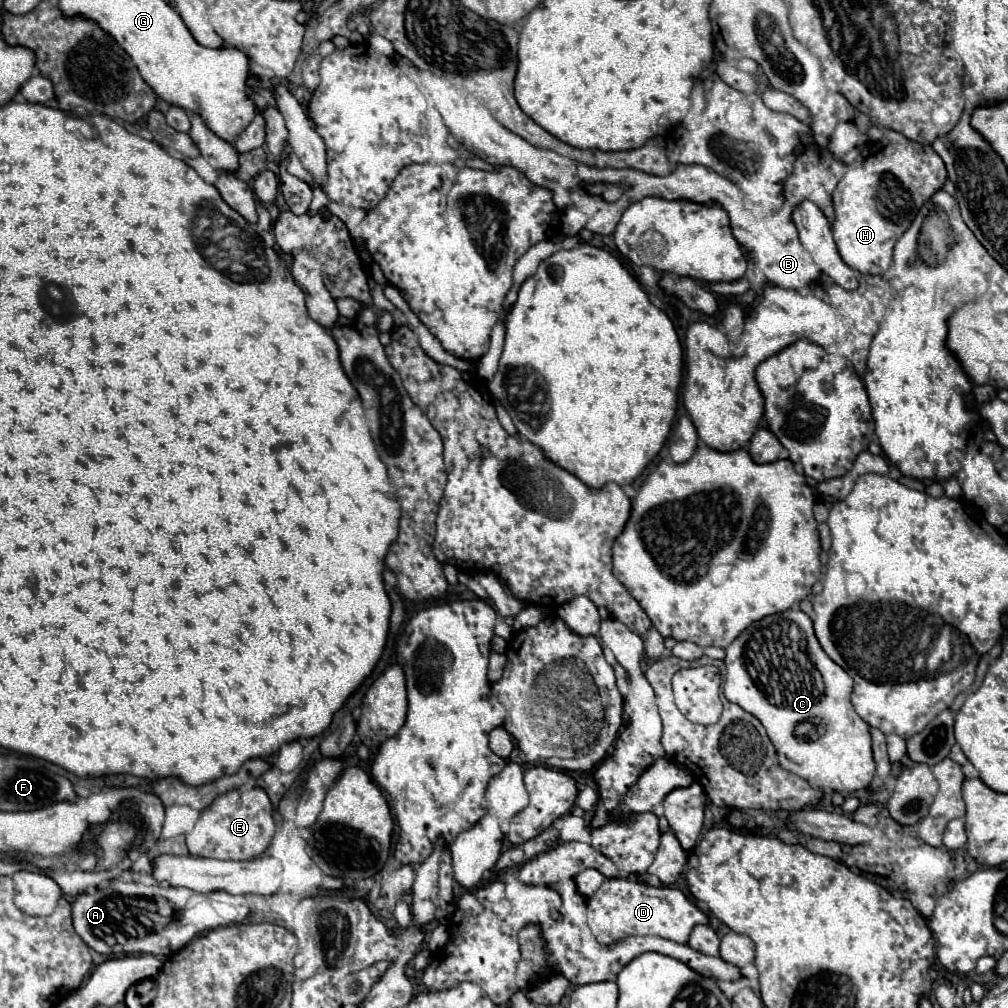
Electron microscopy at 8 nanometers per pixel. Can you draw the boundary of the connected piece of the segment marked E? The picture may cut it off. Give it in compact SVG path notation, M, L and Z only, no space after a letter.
M262 788L248 792L232 790L214 800L212 806L200 812L196 826L186 834L186 846L190 854L222 858L222 860L250 860L262 856L274 836L276 822L272 818L272 804Z

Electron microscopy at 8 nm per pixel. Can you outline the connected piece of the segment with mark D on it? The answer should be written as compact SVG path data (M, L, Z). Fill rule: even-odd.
M624 876L606 878L606 882L600 886L600 890L588 900L588 926L600 944L610 944L610 942L630 936L630 934L656 934L656 936L662 936L662 938L668 938L674 942L686 942L696 924L708 923L709 919L706 914L702 910L698 910L678 888L648 886L634 878L624 878Z

